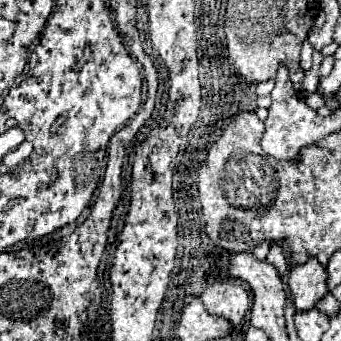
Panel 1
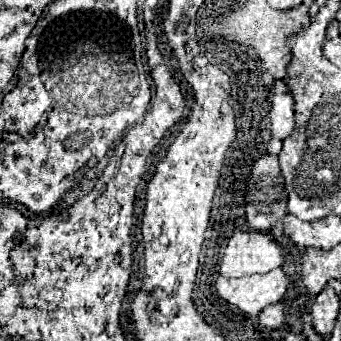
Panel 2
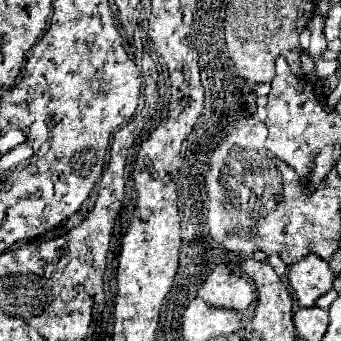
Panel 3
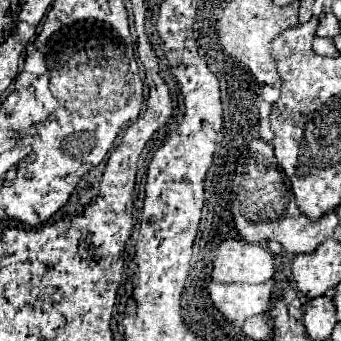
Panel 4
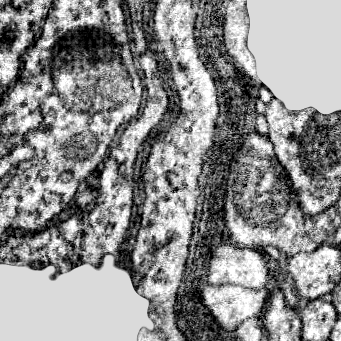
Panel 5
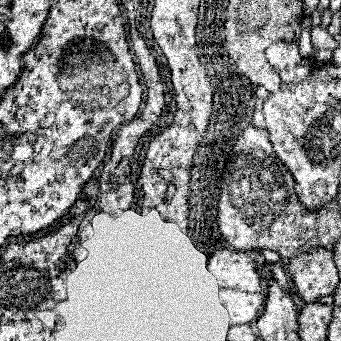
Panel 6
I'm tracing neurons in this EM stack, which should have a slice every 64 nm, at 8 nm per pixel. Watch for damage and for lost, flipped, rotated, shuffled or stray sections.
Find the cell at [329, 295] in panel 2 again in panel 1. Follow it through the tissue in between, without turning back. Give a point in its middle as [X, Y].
[312, 324]

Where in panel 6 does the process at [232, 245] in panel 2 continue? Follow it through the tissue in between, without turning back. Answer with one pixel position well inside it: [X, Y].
[228, 268]

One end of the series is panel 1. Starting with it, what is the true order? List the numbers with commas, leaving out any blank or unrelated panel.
1, 3, 6, 5, 4, 2

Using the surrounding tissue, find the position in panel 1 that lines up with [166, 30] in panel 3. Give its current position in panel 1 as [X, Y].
[166, 30]

